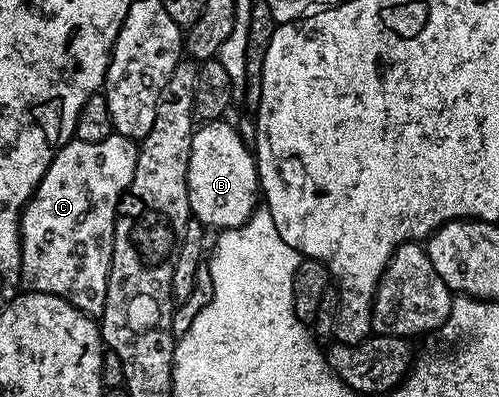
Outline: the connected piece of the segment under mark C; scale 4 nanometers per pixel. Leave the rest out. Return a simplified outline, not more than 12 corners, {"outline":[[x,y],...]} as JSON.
{"outline":[[74,138],[21,211],[22,289],[107,302],[138,141]]}

